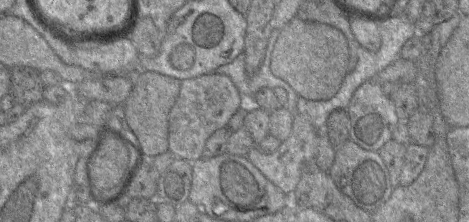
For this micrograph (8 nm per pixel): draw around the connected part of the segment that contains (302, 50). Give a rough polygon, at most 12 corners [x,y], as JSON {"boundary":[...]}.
{"boundary":[[295,16],[270,70],[299,97],[324,101],[347,74],[348,43]]}

